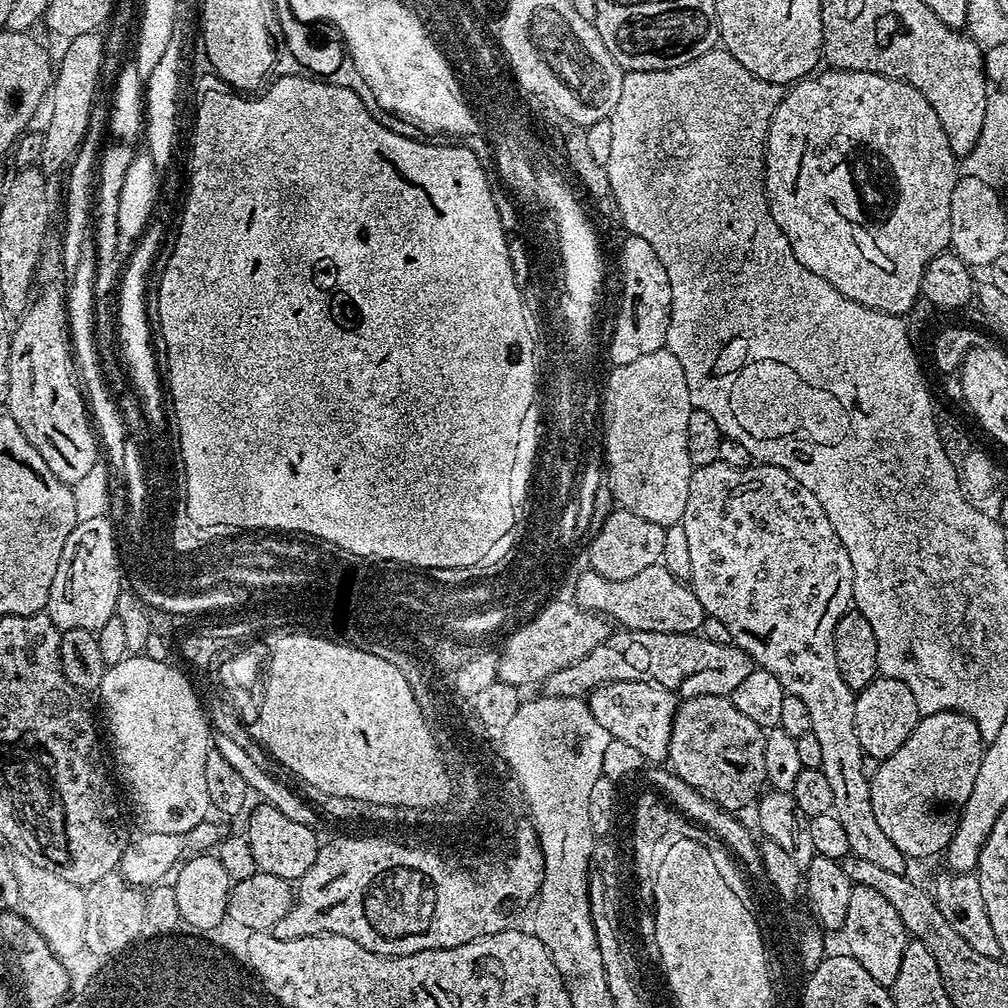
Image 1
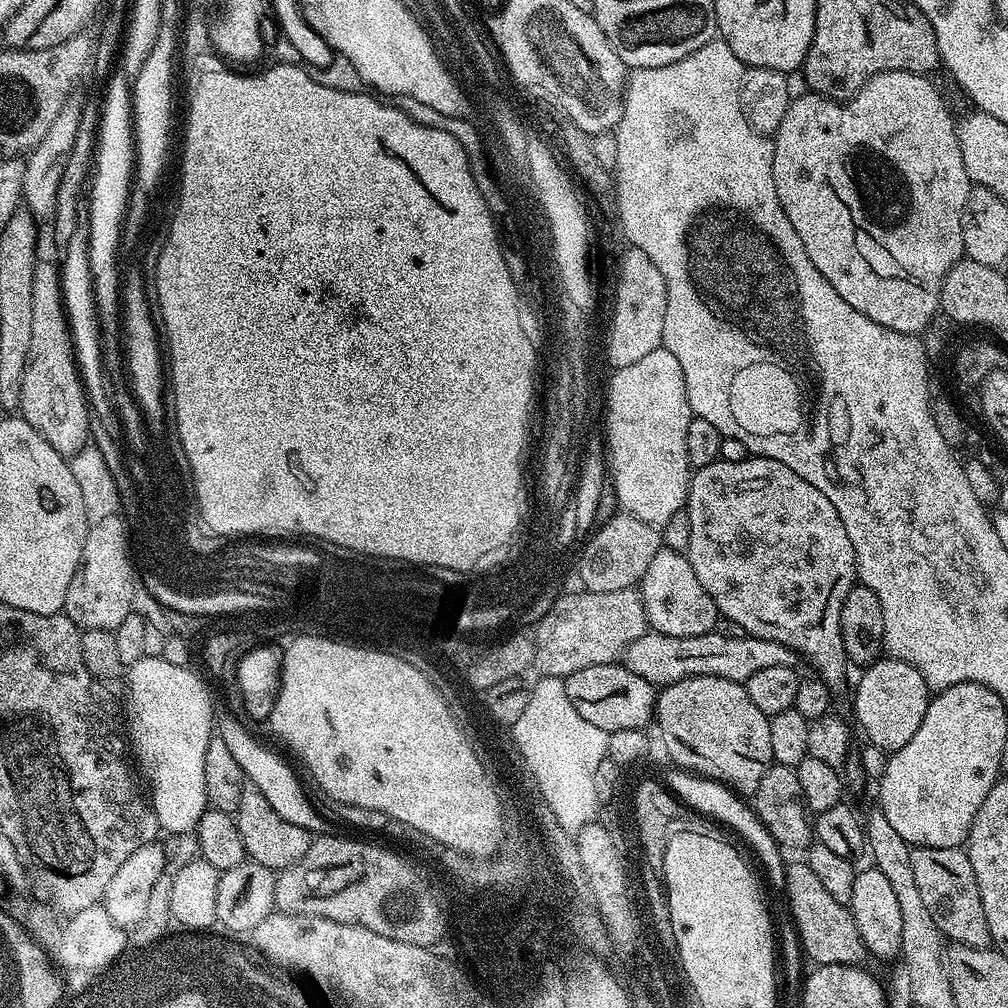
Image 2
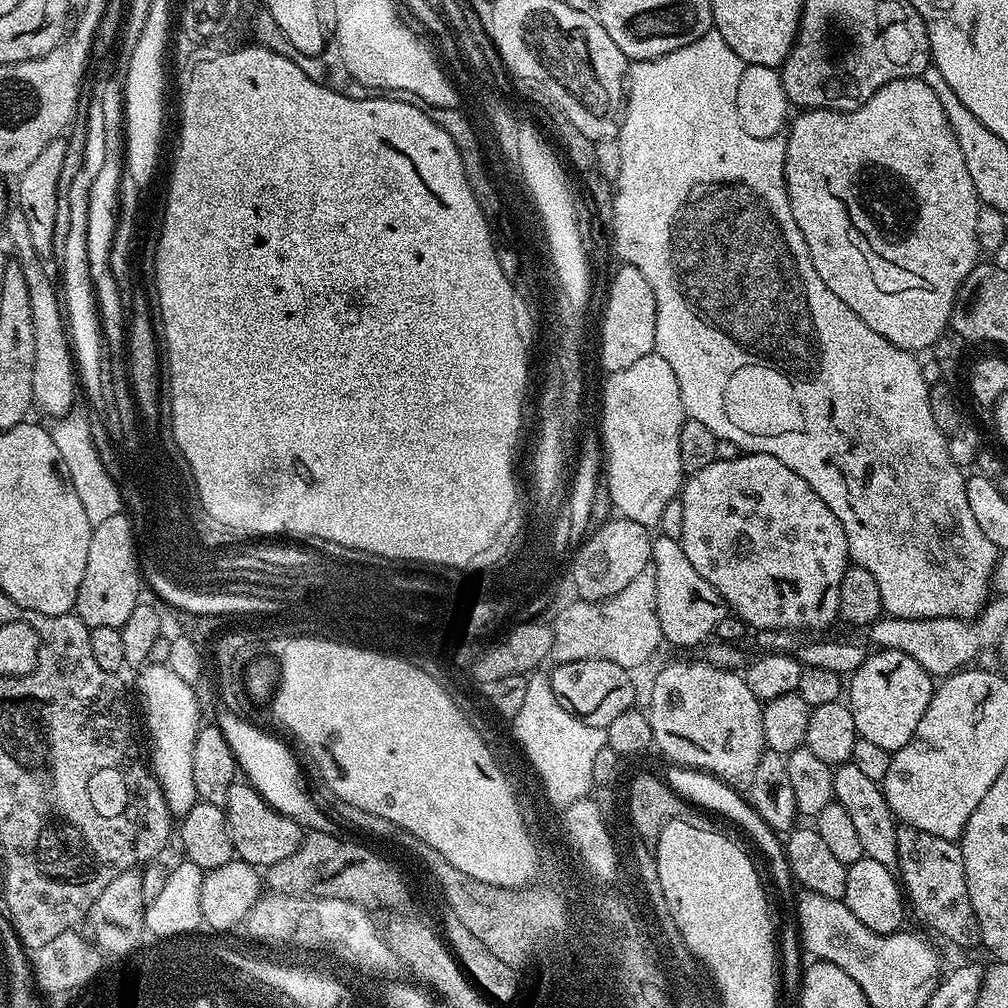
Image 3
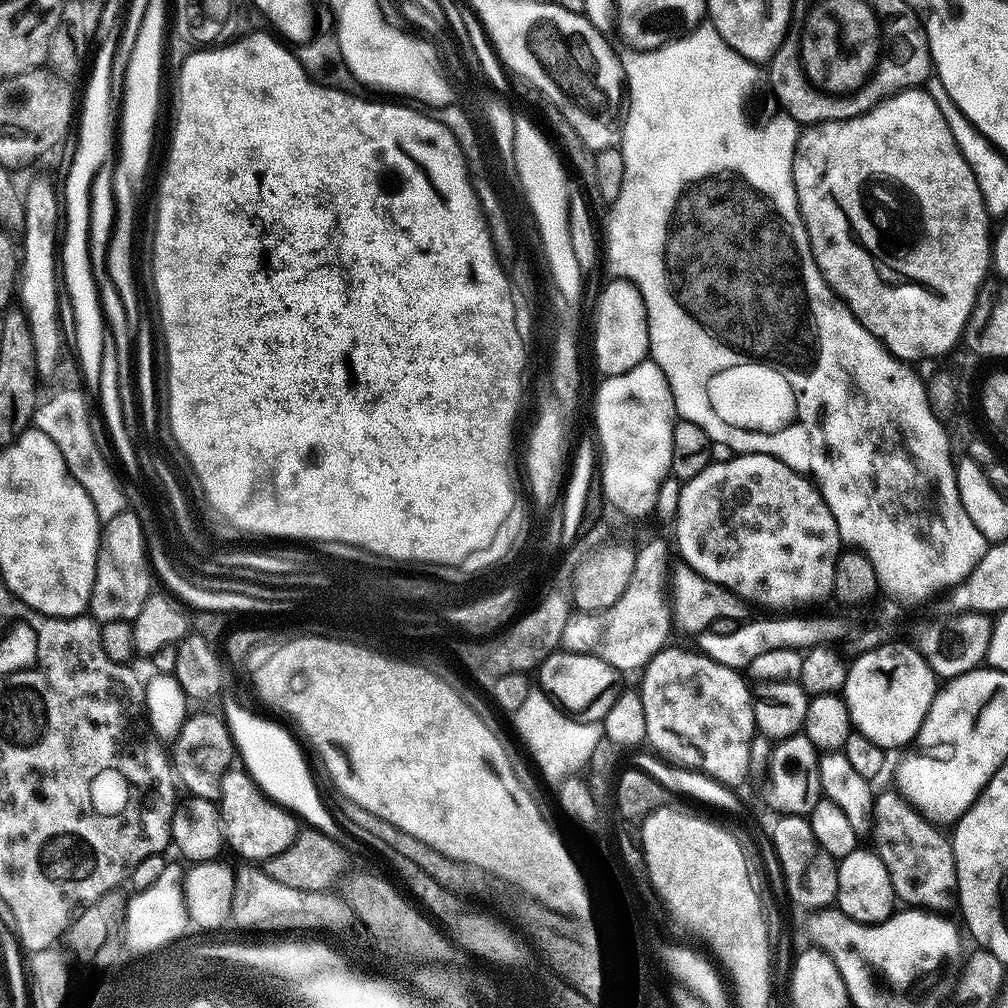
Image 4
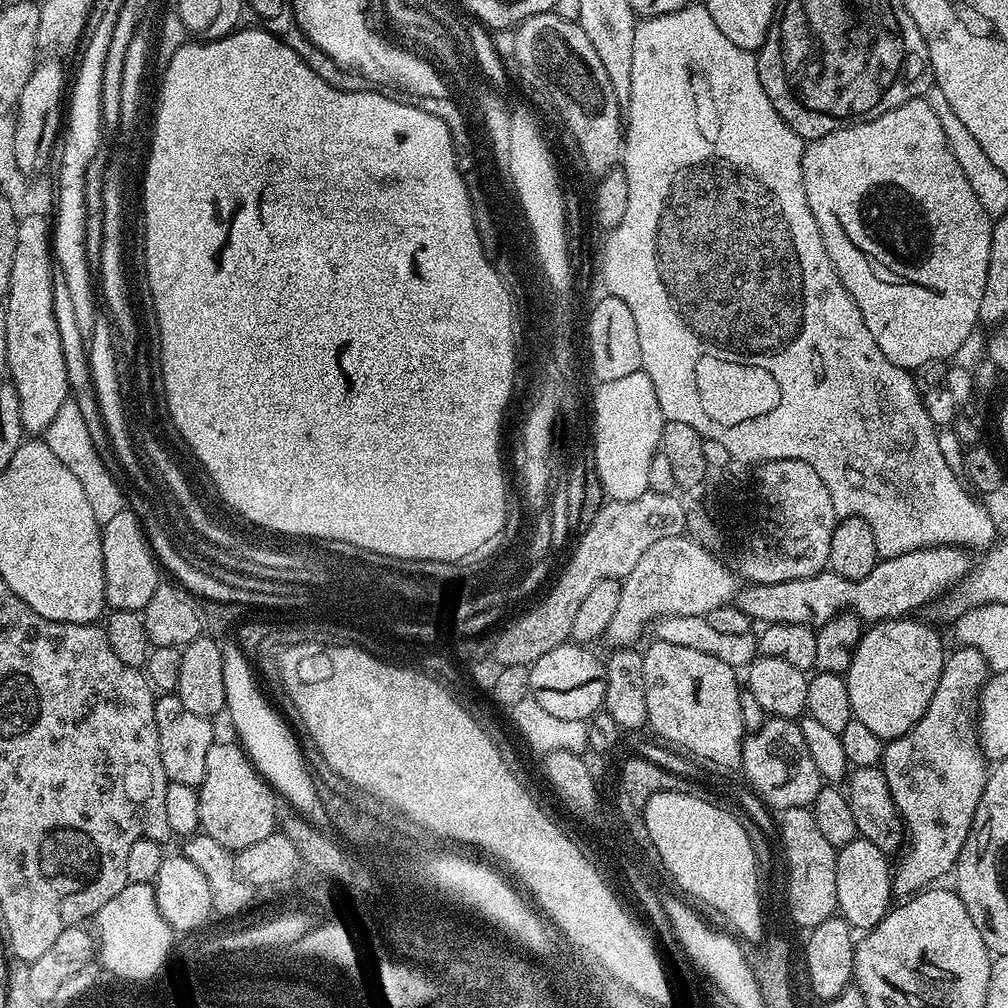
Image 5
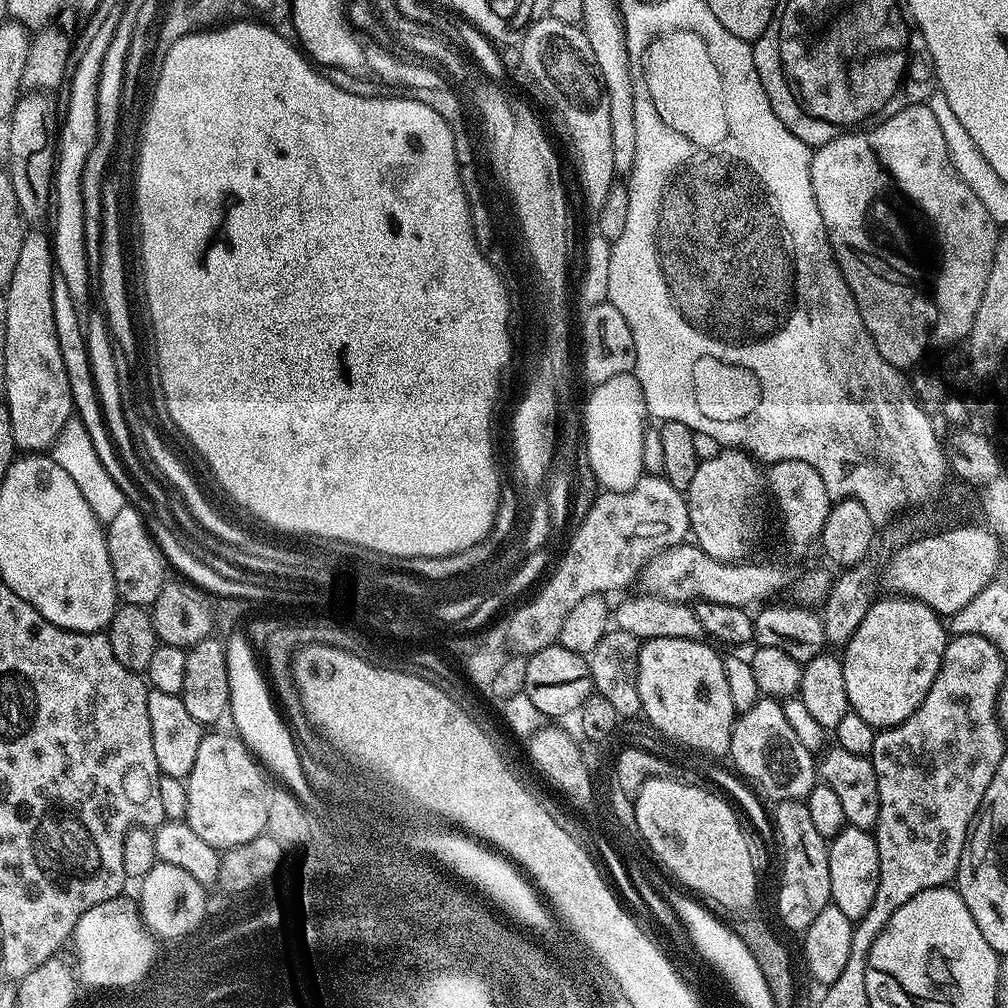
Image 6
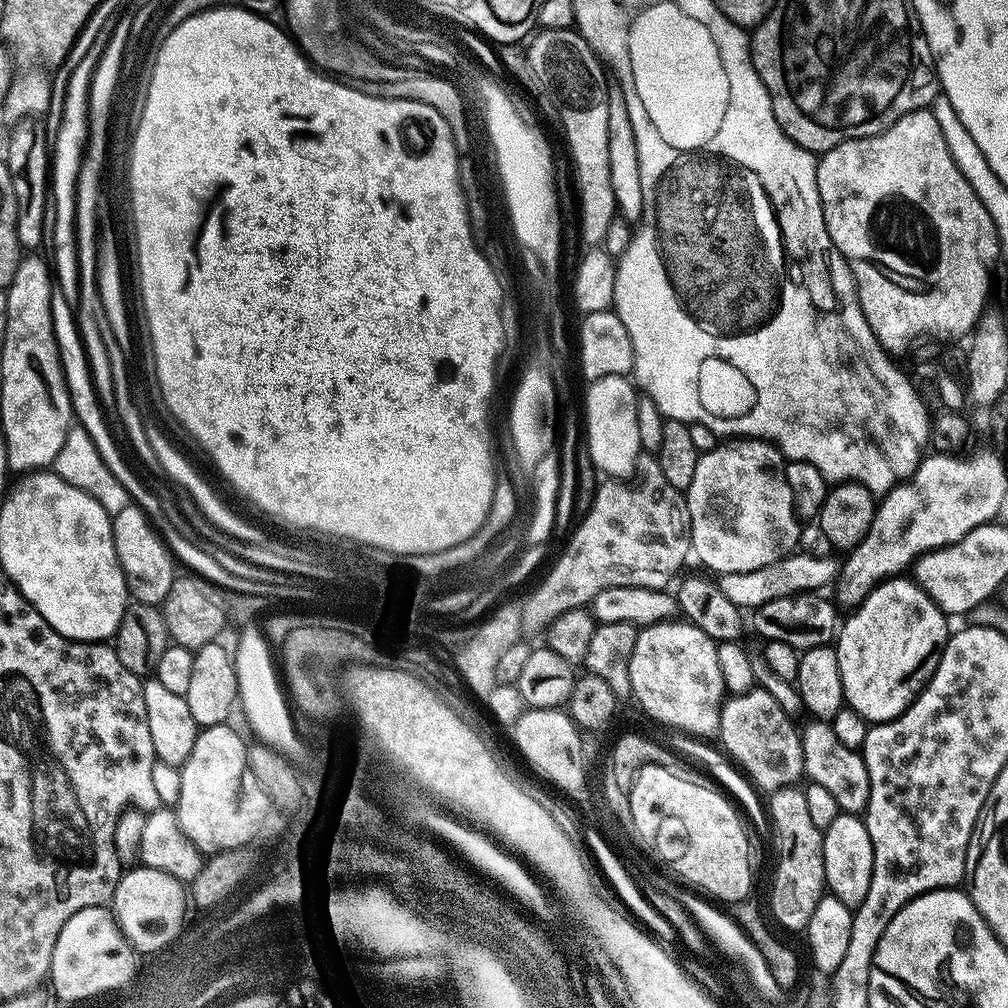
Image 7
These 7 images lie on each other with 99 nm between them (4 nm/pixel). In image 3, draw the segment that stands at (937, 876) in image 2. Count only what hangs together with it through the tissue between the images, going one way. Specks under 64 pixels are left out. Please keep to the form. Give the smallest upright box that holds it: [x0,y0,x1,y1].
[896,826,981,948]

